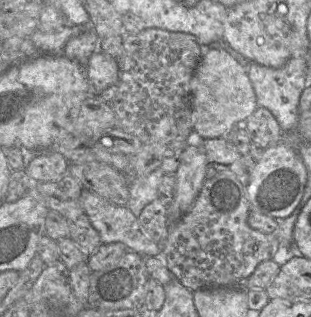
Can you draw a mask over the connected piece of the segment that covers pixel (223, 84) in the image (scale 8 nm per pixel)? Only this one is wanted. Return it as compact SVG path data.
M205 48L190 82L190 95L192 98L193 129L203 139L222 137L234 124L243 124L258 107L247 68L222 48Z

